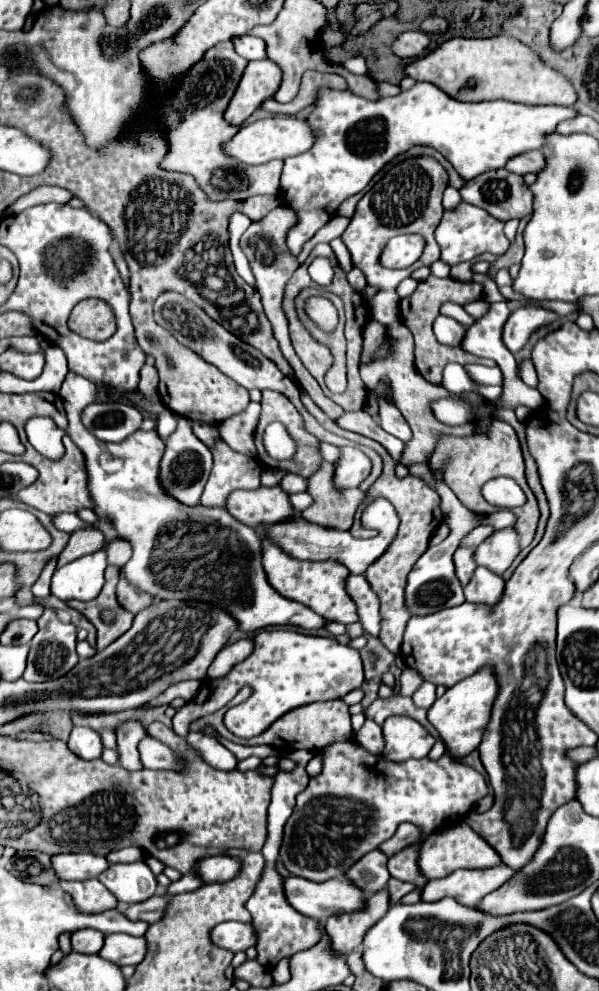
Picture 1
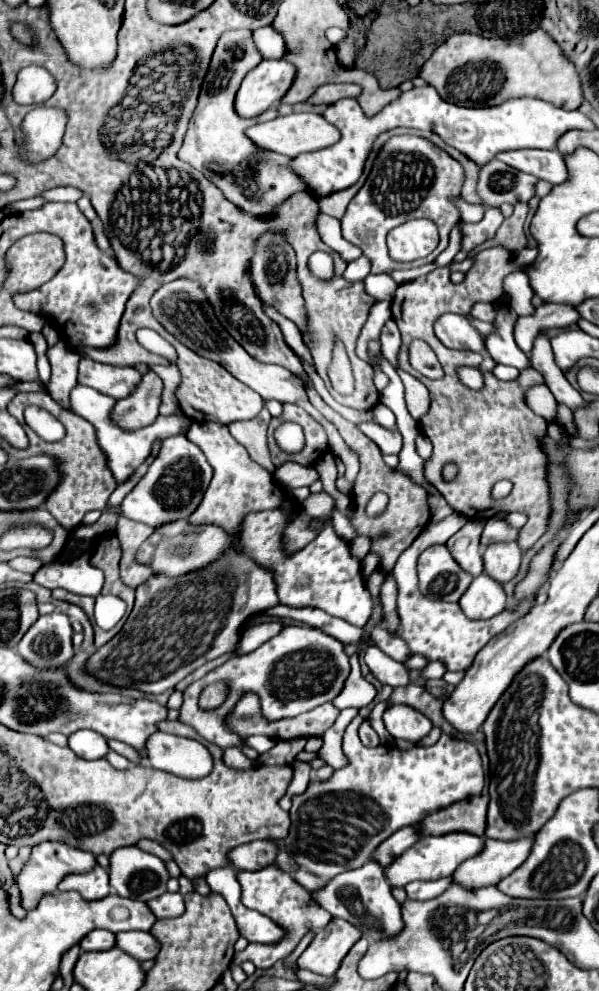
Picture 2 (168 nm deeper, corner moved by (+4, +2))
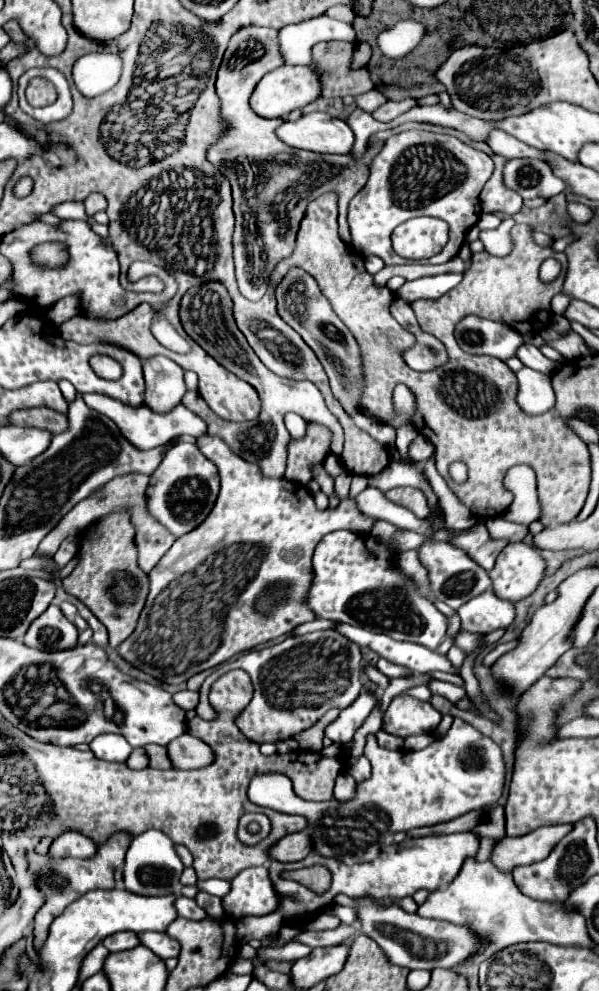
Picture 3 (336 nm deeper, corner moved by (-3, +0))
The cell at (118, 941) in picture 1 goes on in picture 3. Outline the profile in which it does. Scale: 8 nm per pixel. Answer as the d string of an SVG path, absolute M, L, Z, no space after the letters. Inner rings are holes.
M141 932L137 934L137 938L141 946L149 948L153 954L157 954L163 960L175 958L179 954L179 942L169 938L165 932Z

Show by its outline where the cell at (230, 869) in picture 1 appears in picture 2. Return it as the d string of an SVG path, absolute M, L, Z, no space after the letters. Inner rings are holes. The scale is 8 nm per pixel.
M254 840L242 844L230 852L230 860L236 870L262 870L276 864L278 842L276 840Z

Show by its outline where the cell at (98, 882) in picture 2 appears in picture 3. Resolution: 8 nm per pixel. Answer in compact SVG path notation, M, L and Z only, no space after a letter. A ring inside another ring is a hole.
M115 834L113 840L109 840L107 844L99 846L95 858L89 860L79 860L79 858L67 858L67 860L49 860L47 856L37 856L33 852L29 852L29 872L35 876L37 886L41 888L43 896L45 896L45 904L43 908L37 912L35 916L35 946L39 946L45 936L47 936L47 928L51 924L51 920L63 912L63 908L67 904L71 904L73 900L77 900L79 896L87 894L89 890L109 890L115 888L115 864L123 864L125 860L125 852L129 848L131 838L127 834Z

